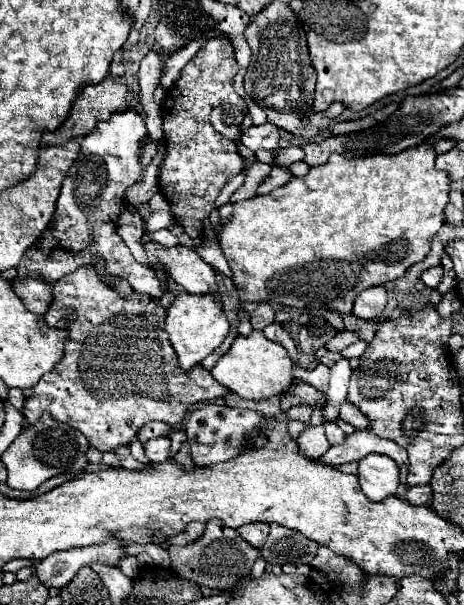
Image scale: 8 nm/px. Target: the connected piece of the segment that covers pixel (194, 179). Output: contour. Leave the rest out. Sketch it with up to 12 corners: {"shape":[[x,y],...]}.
{"shape":[[209,39],[163,105],[159,191],[189,237],[243,159],[209,123],[233,91],[229,39]]}

